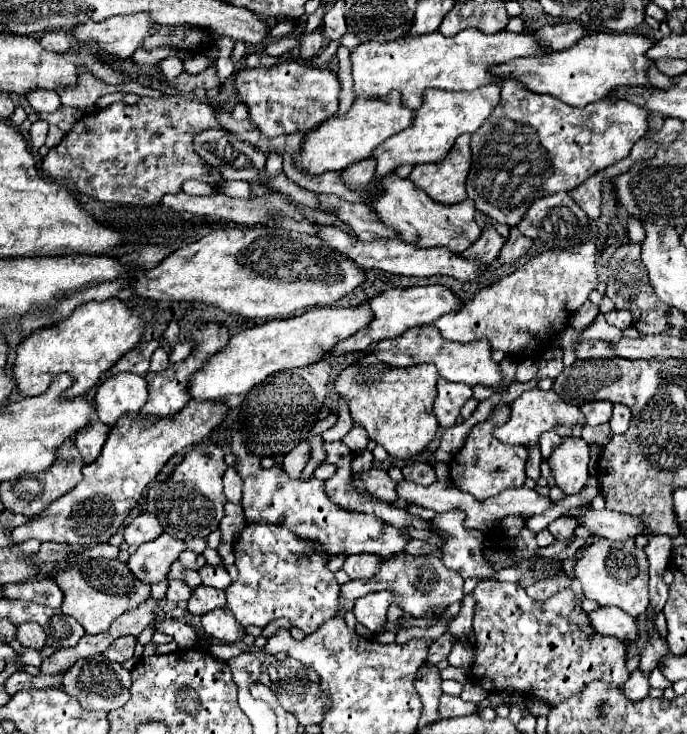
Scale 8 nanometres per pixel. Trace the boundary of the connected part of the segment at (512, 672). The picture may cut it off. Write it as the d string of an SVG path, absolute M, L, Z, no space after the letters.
M480 580L474 590L474 648L476 660L470 666L470 680L482 686L486 692L512 690L520 696L538 698L550 706L558 706L562 700L580 692L592 680L604 680L614 686L624 686L630 676L626 670L626 646L618 638L598 636L590 630L588 616L582 612L580 602L574 598L572 590L566 588L544 602L532 600L520 584Z

